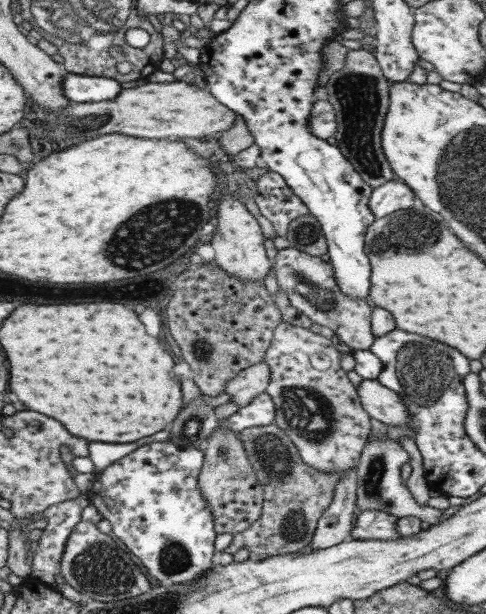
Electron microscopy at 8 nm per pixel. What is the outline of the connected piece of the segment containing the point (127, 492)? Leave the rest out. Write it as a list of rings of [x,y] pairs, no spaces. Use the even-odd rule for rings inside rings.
[[[172,441],[152,442],[95,474],[85,493],[96,513],[110,523],[112,534],[140,559],[160,586],[196,580],[215,561],[212,515],[197,485],[202,463],[198,446],[180,449]]]

